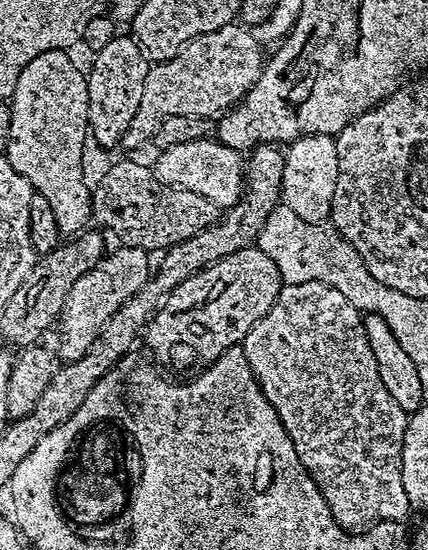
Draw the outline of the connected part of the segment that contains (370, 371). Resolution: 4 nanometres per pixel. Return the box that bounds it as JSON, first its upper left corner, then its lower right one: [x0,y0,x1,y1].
[270,282,410,524]

